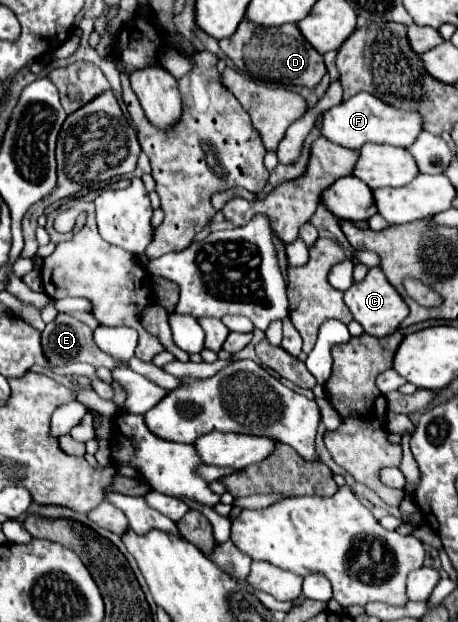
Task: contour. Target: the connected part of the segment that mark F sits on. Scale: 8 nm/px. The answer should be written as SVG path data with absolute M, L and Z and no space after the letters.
M359 92L359 94L351 96L349 100L327 110L321 118L319 132L321 132L321 136L329 138L331 142L347 146L347 148L361 148L365 142L391 144L391 146L405 148L405 146L413 144L417 134L421 132L421 116L415 112L397 110L367 92Z

